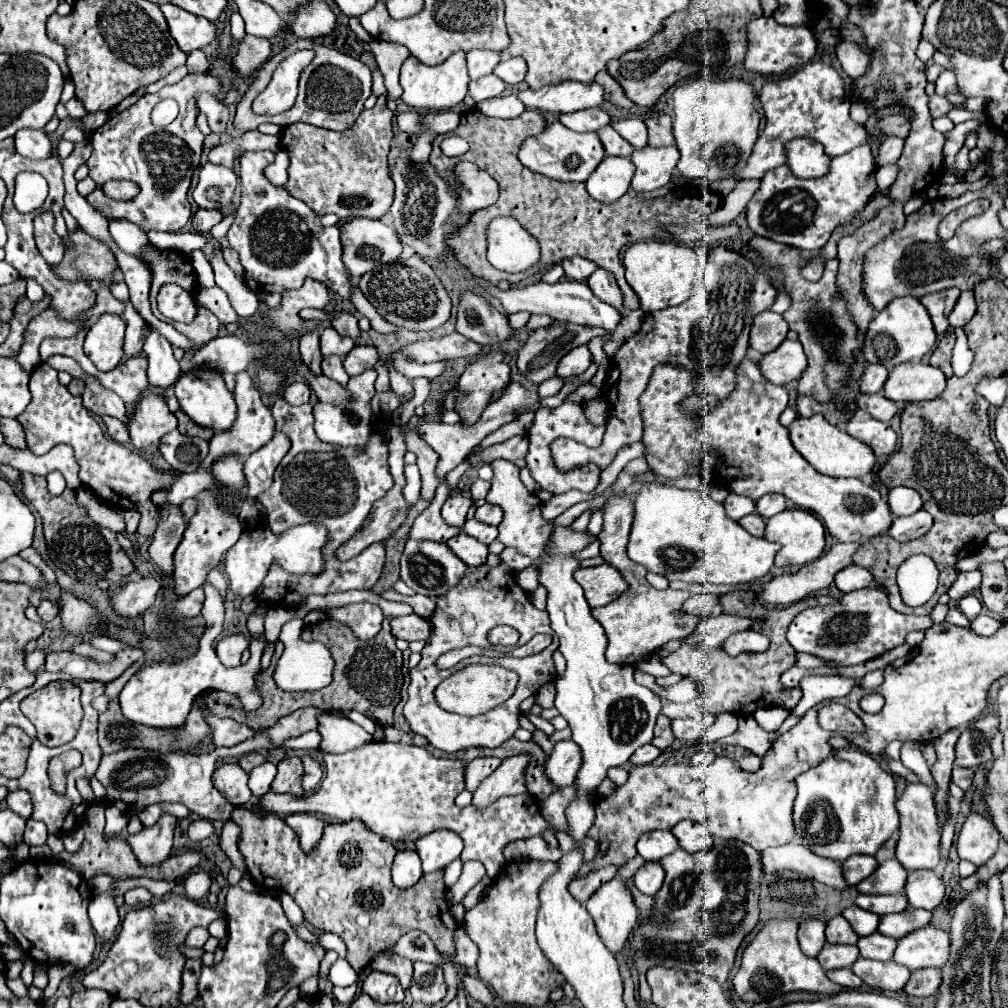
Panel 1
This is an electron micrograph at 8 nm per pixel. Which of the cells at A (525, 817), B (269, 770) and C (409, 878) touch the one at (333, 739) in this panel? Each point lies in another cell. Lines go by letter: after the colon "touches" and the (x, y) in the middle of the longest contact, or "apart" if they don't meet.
A: touches (349, 750)
B: apart
C: apart

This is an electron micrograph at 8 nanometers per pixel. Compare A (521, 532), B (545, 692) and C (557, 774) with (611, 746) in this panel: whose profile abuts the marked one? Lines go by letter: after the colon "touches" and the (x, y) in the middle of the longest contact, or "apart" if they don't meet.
A: touches (546, 542)
B: touches (555, 693)
C: touches (581, 758)

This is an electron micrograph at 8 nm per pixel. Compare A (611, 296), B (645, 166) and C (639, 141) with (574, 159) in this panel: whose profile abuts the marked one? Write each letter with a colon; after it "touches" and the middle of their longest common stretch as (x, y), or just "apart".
A: apart
B: apart
C: apart

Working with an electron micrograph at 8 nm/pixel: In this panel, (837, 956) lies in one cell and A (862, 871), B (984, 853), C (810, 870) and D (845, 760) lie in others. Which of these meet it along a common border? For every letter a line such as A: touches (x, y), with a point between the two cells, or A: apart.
A: apart
B: apart
C: apart
D: apart

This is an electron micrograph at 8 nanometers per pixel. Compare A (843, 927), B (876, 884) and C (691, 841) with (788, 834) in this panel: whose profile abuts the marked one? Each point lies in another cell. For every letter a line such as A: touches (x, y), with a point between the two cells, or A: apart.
A: apart
B: apart
C: touches (697, 822)

